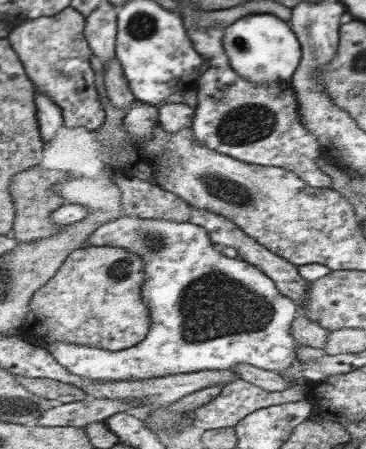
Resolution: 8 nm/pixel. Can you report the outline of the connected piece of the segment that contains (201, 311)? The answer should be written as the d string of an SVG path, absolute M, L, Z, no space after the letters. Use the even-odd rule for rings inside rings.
M124 215L96 229L86 241L92 247L125 248L143 259L142 297L151 315L151 326L147 336L138 345L119 351L66 341L46 344L45 349L54 356L55 362L69 373L92 381L127 381L203 370L224 370L234 365L250 364L280 375L296 361L294 346L298 343L292 337L290 328L296 315L300 314L298 306L287 295L283 295L272 279L258 267L252 266L246 259L222 255L204 228L190 222L176 223L166 219L140 219Z

